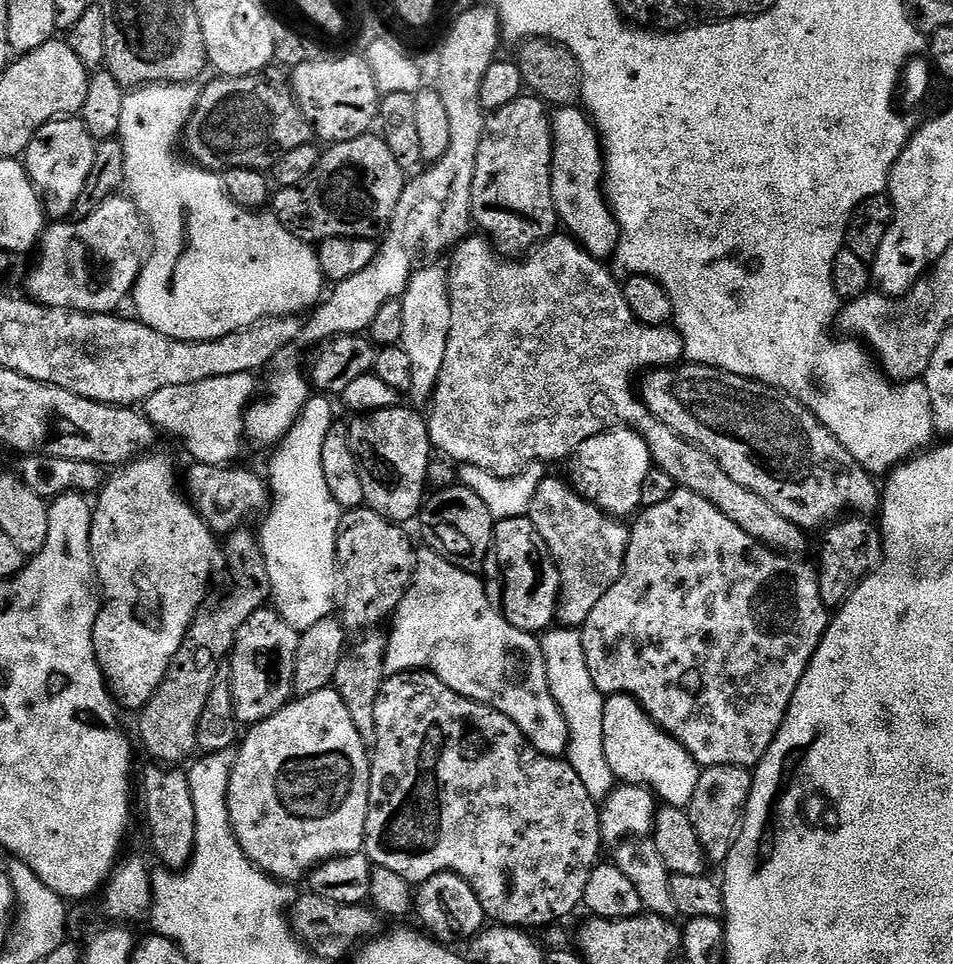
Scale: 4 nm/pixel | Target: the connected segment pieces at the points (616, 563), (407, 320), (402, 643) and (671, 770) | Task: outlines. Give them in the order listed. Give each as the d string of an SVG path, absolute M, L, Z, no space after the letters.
M552 474L545 475L538 486L527 515L560 575L560 601L555 623L562 628L579 630L584 627L586 618L590 618L590 610L602 602L616 581L628 549L629 529L623 528L617 517L608 515L597 504L577 494L571 483L564 481L563 484Z
M436 264L424 267L413 271L402 297L402 338L399 345L410 358L413 376L407 395L413 400L413 405L427 405L431 401L438 384L438 374L442 372L442 362L446 362L446 342L450 338L452 321L449 273L445 269L443 272Z
M417 551L416 569L412 575L412 581L406 590L406 594L402 598L402 602L396 607L395 613L390 620L392 632L389 631L387 633L388 648L384 652L385 673L395 674L397 672L410 672L413 670L432 672L442 682L446 682L446 686L450 686L450 690L454 690L458 694L462 694L471 700L477 700L480 704L489 704L494 710L506 714L506 718L510 718L517 724L522 730L524 737L542 754L555 756L557 758L563 757L568 751L568 727L566 726L566 718L562 718L562 710L558 710L558 702L554 702L554 694L550 694L550 682L546 678L546 662L544 661L542 650L540 649L539 639L537 639L533 633L518 630L514 626L510 626L510 622L506 622L506 618L501 614L499 607L494 603L485 581L483 584L476 575L477 573L475 571L467 568L460 568L457 564L452 564L434 551Z
M621 694L605 699L602 734L606 742L606 762L610 762L610 770L616 775L617 781L626 784L639 784L655 793L664 804L687 809L688 803L694 798L694 790L698 786L698 778L702 769L696 763L696 759L669 732L659 728L650 719L646 710L633 696Z

